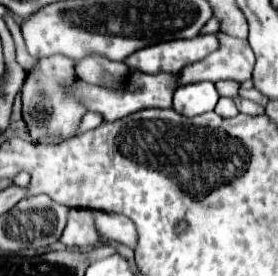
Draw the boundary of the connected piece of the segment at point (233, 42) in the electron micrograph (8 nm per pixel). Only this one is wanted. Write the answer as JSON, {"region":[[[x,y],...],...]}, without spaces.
{"region":[[[218,32],[218,38],[222,38],[220,50],[206,56],[204,60],[184,66],[176,74],[176,86],[192,84],[192,82],[218,82],[218,80],[238,80],[243,83],[252,78],[254,70],[254,54],[246,40],[226,36]]]}

